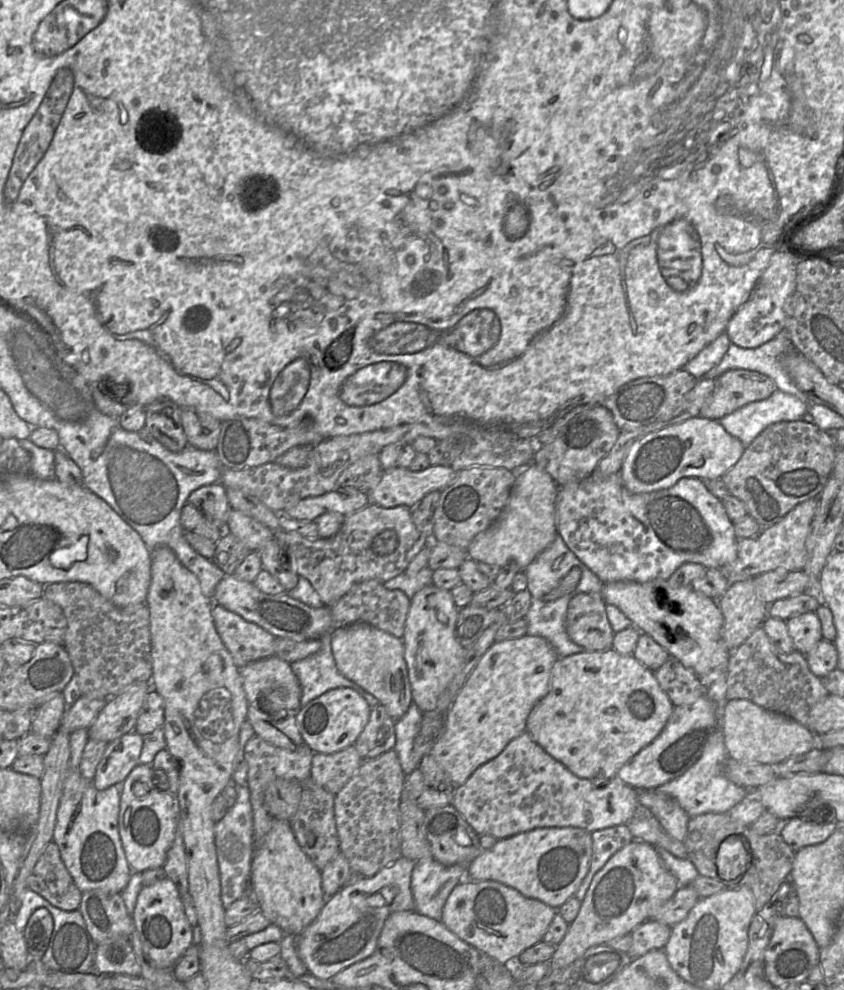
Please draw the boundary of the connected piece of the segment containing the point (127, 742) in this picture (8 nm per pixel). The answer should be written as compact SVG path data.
M130 731L108 743L93 778L97 790L104 790L126 779L131 770L139 764L143 736Z

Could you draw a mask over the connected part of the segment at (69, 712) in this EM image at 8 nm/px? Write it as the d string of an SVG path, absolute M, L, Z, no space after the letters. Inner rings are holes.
M81 695L73 705L67 706L58 730L70 735L79 728L88 729L106 704L106 699Z

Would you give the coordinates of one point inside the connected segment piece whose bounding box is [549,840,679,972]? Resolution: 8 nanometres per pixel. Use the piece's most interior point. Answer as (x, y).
(633, 884)

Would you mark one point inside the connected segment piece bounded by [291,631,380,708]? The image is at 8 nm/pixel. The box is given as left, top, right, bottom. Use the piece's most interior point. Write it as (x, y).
(317, 674)

